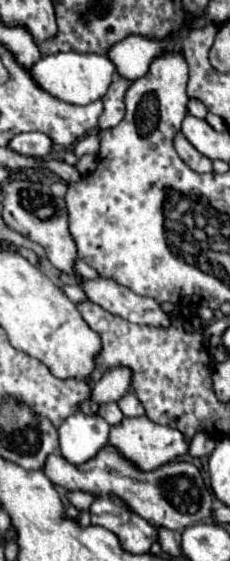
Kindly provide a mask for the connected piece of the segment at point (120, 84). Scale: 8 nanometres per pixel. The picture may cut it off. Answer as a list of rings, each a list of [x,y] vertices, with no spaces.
[[[116,78],[110,84],[106,96],[102,98],[104,112],[102,112],[100,120],[98,120],[100,128],[104,128],[104,130],[112,128],[122,120],[122,116],[124,116],[124,92],[128,90],[128,86],[130,86],[130,82],[124,80],[124,78]]]

